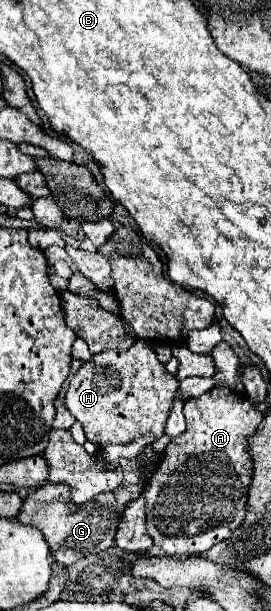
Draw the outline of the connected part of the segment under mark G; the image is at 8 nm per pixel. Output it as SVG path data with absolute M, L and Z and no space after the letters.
M153 444L145 446L145 450L137 458L120 459L118 463L124 474L121 485L113 491L98 494L95 500L91 500L83 506L73 504L71 488L67 484L63 484L63 482L61 484L45 484L25 498L17 520L41 530L41 534L45 536L55 560L59 564L69 566L69 564L81 560L83 556L89 556L93 552L101 552L101 550L115 544L115 532L117 532L117 526L121 522L121 514L123 514L125 506L129 506L131 500L139 498L143 488L145 488L141 484L143 474L145 474L141 470L141 466L155 470L161 464L161 460L163 460L163 452L157 452L153 448Z

